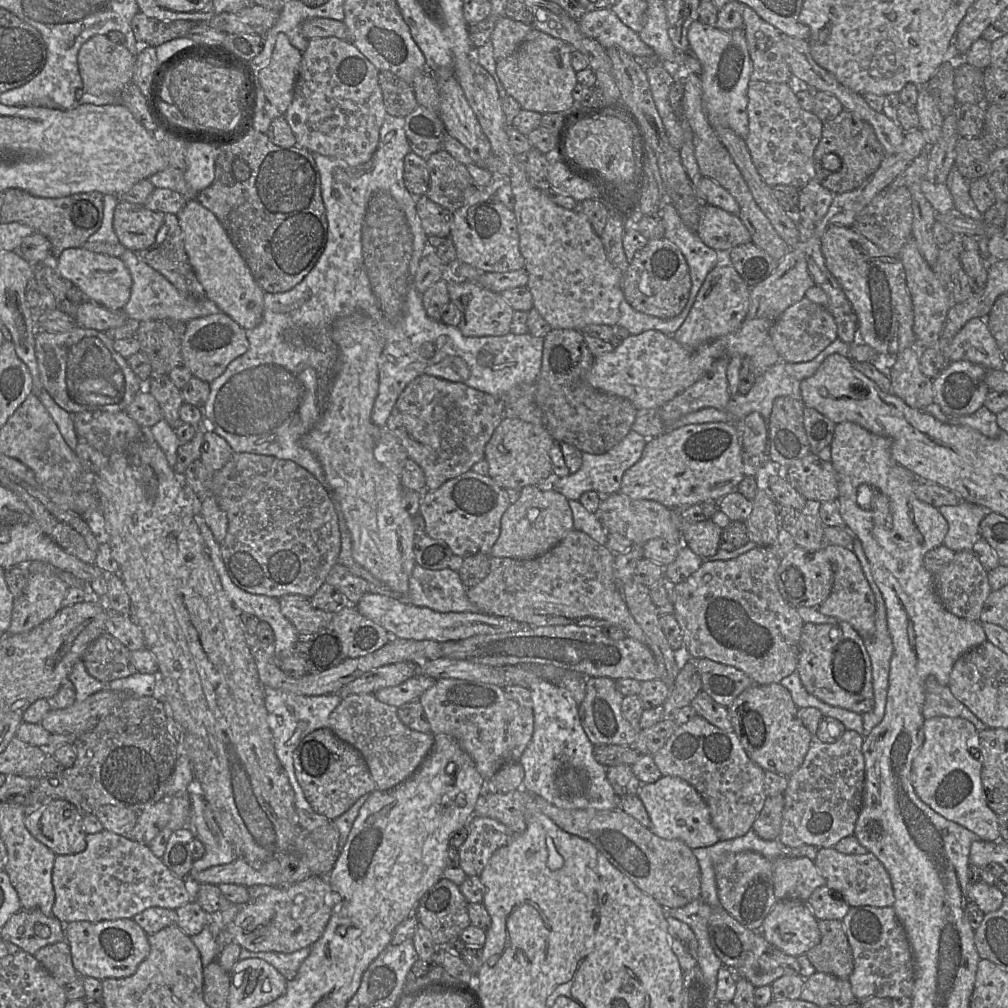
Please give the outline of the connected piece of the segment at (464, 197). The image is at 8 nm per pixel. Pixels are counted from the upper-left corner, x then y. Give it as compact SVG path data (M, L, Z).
M446 150L427 158L429 189L425 194L433 202L455 212L467 203L477 186L465 165L455 160Z

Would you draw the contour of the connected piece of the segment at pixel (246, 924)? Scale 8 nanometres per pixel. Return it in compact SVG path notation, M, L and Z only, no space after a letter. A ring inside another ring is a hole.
M311 876L290 886L273 887L268 894L251 899L247 904L241 906L236 918L227 927L229 939L252 952L292 953L310 947L324 933L333 908L340 901L340 895L332 890L327 877Z

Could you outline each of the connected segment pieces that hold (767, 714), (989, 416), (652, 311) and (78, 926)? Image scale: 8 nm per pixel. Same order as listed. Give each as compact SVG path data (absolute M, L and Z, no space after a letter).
M781 683L754 684L734 700L728 712L743 748L763 770L790 777L801 767L814 736L799 718L790 691Z
M934 401L922 410L933 415L943 423L967 425L989 438L996 438L1002 432L997 424L996 414L992 413L985 406L982 406L973 414L964 416L946 414Z
M666 238L650 239L634 254L622 275L622 288L627 302L637 311L661 319L678 316L687 304L691 277L686 259L680 249Z
M134 919L73 921L66 930L66 941L70 945L72 963L78 975L99 980L131 976L150 952L148 934Z

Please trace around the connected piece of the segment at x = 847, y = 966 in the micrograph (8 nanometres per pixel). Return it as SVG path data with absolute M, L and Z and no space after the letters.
M818 920L821 940L806 954L817 972L848 980L854 969L853 952L840 920Z

